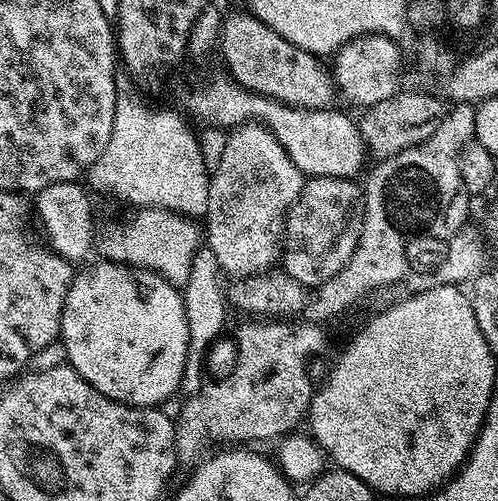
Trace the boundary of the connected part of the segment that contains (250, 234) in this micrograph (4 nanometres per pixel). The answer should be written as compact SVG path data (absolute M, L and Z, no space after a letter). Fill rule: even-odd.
M256 122L243 123L226 135L224 153L220 153L220 165L209 176L207 211L204 216L204 243L216 253L216 261L223 272L239 275L245 281L251 275L261 275L273 268L278 254L284 251L286 213L300 197L304 176L288 157L284 145L267 127Z

